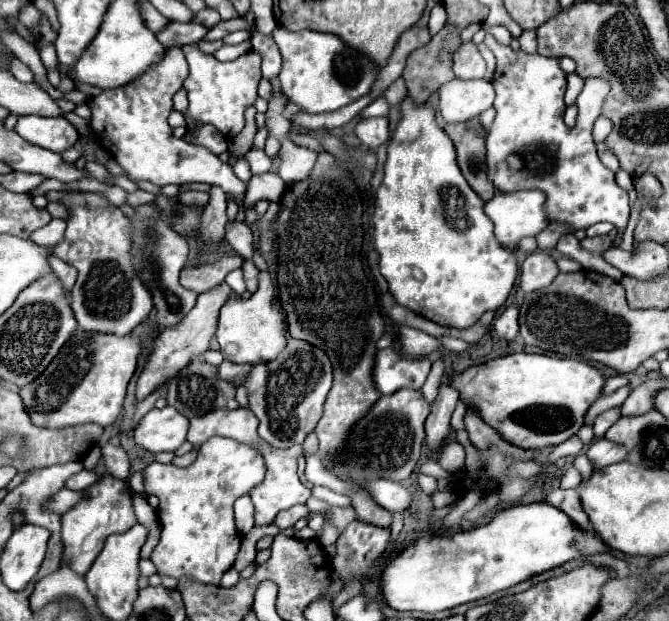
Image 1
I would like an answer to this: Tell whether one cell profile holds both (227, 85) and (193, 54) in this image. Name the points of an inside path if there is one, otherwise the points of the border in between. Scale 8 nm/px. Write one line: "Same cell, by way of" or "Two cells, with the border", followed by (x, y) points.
Same cell, by way of (225, 97), (218, 101)

